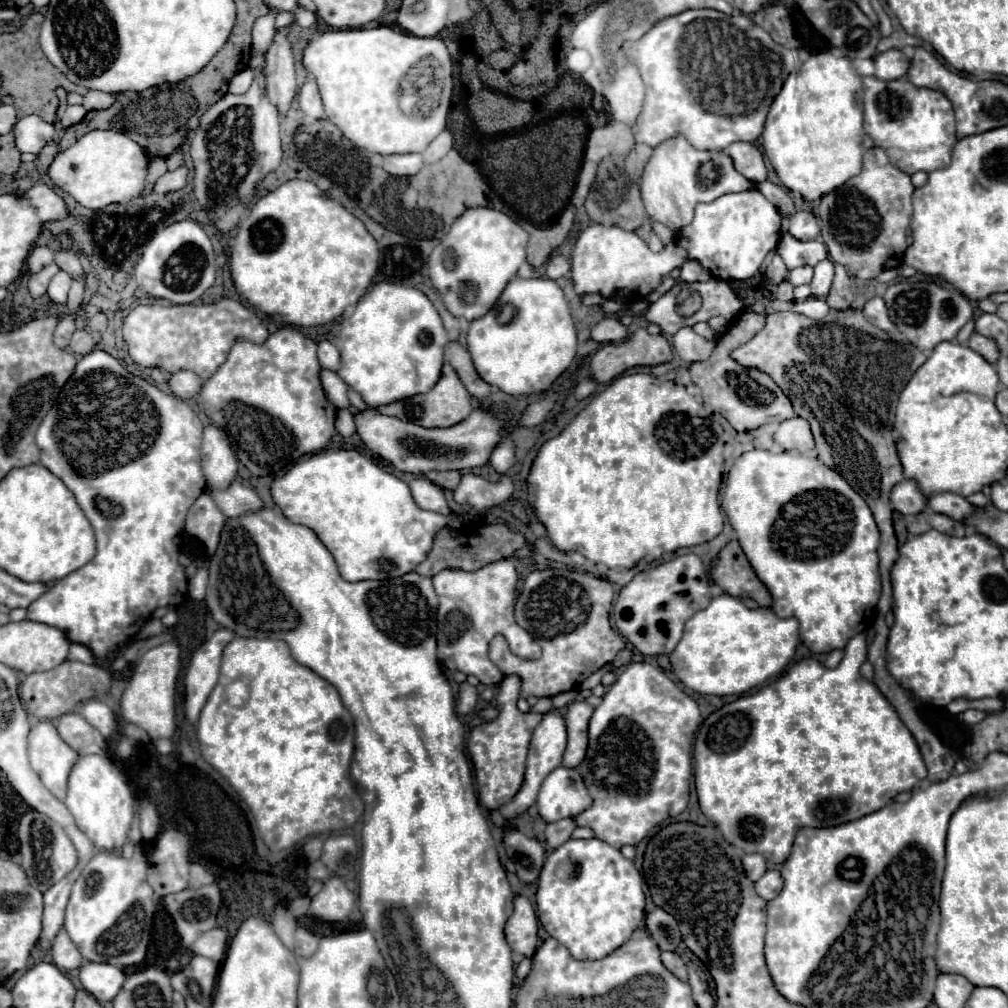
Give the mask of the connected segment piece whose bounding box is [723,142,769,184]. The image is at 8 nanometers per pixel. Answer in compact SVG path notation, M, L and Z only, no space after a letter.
M735 142L735 144L731 144L729 148L725 148L723 152L733 158L735 168L737 168L745 178L749 178L751 182L759 184L759 182L765 182L765 180L767 180L767 174L769 174L769 172L767 172L763 154L759 152L757 146L749 144L749 142Z

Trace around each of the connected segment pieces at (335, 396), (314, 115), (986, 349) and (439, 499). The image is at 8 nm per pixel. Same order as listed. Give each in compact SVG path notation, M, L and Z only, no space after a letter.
M321 370L321 382L327 392L327 398L337 406L337 408L349 408L349 398L347 398L347 384L331 370Z
M307 78L307 82L299 88L297 100L307 122L313 122L323 116L323 102L321 102L321 96L313 78Z
M973 334L967 344L969 344L971 350L979 352L987 362L991 362L991 364L997 362L999 350L997 350L997 344L995 344L991 338L985 338L985 336L981 336L981 334Z
M425 476L411 480L409 488L411 488L413 500L417 502L419 508L439 512L439 514L445 514L445 516L451 514L451 508L447 504L445 496L443 496L443 490L437 484L433 484L431 480L427 480Z

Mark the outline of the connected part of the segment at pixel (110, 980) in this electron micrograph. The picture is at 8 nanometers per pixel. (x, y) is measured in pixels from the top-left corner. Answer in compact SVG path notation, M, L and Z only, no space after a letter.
M83 962L81 968L79 968L79 980L81 980L83 988L85 988L87 992L91 992L99 1002L111 1002L111 1000L117 996L119 988L123 986L125 974L123 974L121 968L109 966L107 962Z

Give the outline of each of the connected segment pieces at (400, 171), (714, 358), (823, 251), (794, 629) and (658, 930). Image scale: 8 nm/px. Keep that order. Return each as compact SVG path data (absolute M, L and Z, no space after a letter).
M393 154L383 158L383 168L391 176L415 176L423 168L421 154Z
M743 312L739 318L733 320L727 334L723 334L721 342L713 350L711 358L705 362L693 362L691 364L691 378L693 382L703 390L703 402L713 408L713 412L719 412L737 432L755 430L763 426L765 422L773 420L787 420L793 418L795 412L791 408L789 398L783 394L783 390L773 382L771 376L765 372L759 372L757 368L745 368L737 364L729 354L737 346L751 340L753 332L759 332L765 326L765 316L755 312Z
M783 234L779 244L777 244L777 254L783 258L787 268L797 268L797 266L815 266L819 260L827 258L827 246L821 240L811 240L811 242L801 242L793 238L791 234Z
M721 594L685 624L685 634L669 654L675 676L699 694L745 694L779 676L799 644L799 622L779 618L771 608L747 608L739 598Z
M653 908L647 914L645 924L661 950L669 950L669 952L677 950L677 946L681 944L681 932L677 920L671 914L667 914L661 908Z

